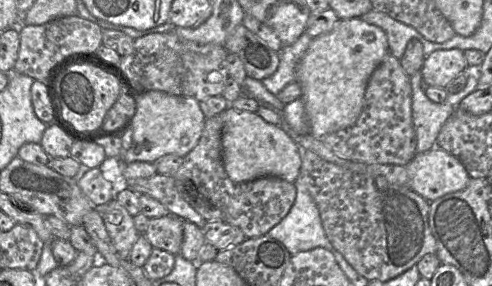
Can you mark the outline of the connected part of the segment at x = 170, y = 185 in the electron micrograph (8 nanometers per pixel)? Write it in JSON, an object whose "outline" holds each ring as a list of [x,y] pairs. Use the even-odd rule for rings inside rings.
{"outline":[[[156,173],[147,178],[135,178],[126,180],[127,188],[137,194],[147,194],[161,204],[170,213],[188,220],[202,228],[207,222],[179,193],[174,176]]]}

